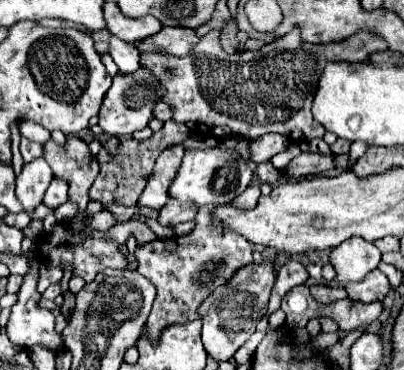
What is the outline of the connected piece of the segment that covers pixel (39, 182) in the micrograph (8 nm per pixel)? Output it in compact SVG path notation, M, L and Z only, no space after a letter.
M35 159L31 163L27 163L21 171L21 175L17 177L17 199L21 201L25 213L31 217L33 209L41 203L45 189L49 187L53 179L53 171L47 165L45 159Z

